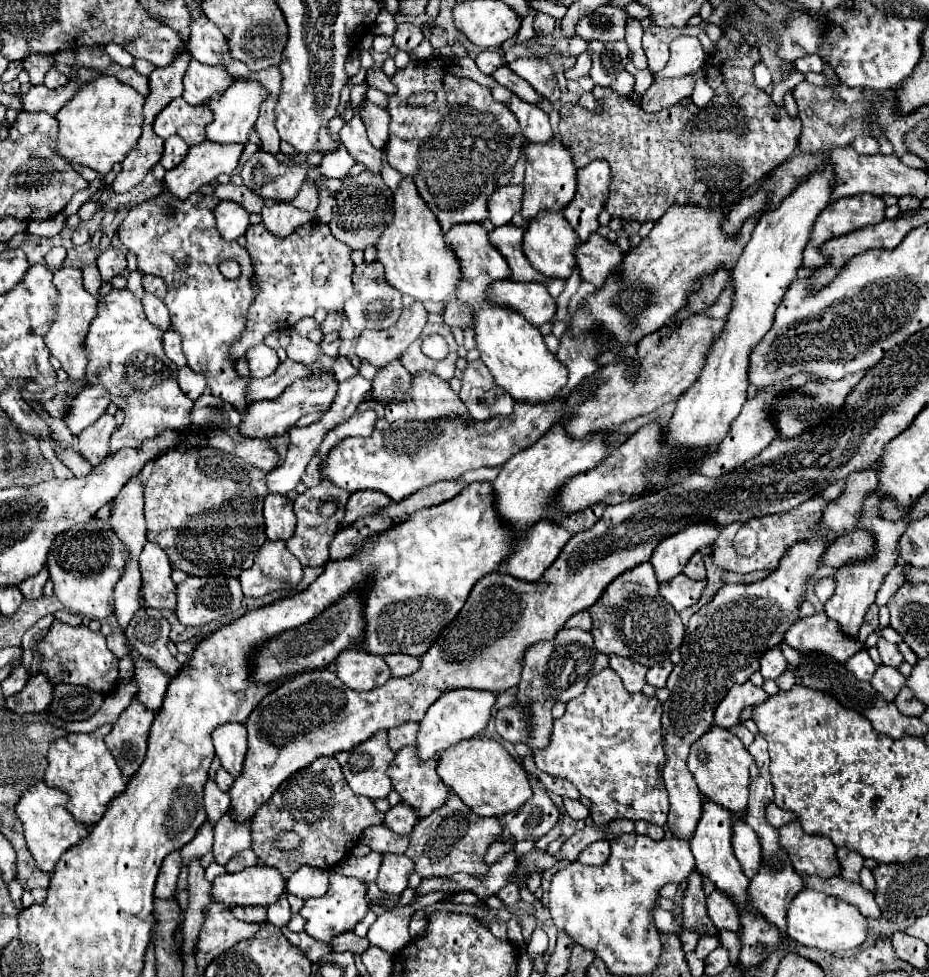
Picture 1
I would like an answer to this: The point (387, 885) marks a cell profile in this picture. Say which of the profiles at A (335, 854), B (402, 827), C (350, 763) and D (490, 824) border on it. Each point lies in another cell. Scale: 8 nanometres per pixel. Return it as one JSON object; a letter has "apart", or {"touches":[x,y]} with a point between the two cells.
{"A":"apart","B":"apart","C":"apart","D":{"touches":[411,859]}}

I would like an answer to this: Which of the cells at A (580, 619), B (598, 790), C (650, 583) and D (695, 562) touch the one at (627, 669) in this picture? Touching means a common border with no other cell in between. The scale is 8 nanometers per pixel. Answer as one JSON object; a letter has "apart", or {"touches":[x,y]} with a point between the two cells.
{"A":"apart","B":{"touches":[622,681]},"C":{"touches":[630,658]},"D":"apart"}

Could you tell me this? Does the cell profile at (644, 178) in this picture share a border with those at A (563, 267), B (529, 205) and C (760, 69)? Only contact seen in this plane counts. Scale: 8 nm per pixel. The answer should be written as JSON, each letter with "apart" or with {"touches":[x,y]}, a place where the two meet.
{"A":"apart","B":{"touches":[568,151]},"C":{"touches":[753,76]}}

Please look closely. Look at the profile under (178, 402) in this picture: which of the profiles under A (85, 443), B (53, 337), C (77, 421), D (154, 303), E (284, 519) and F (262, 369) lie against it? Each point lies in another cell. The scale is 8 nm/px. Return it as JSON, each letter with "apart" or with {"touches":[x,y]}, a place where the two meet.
{"A":{"touches":[109,440]},"B":{"touches":[86,337]},"C":{"touches":[103,387]},"D":{"touches":[148,319]},"E":"apart","F":"apart"}

